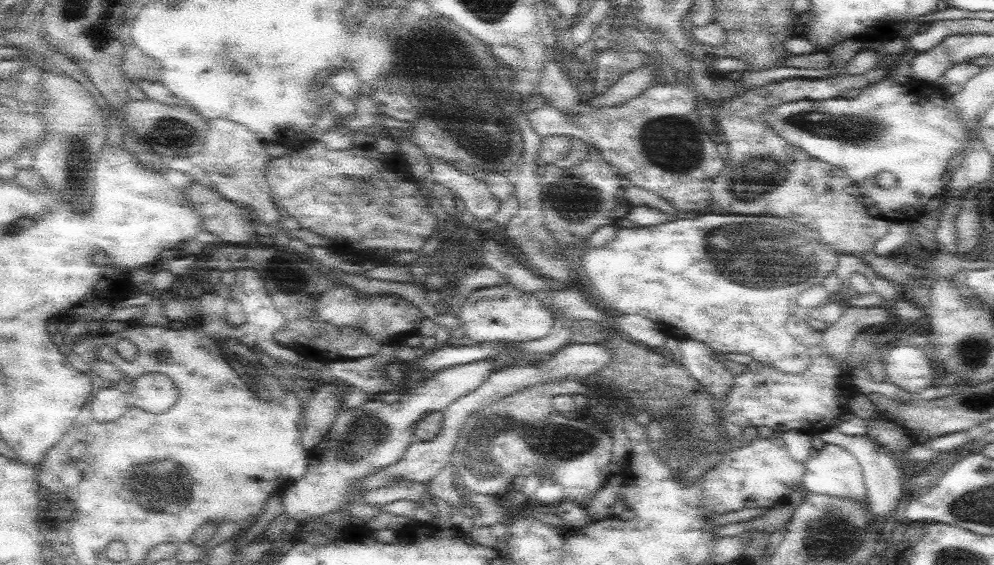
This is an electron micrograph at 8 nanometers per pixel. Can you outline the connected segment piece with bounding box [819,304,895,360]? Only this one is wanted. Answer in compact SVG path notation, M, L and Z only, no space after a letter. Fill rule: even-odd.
M885 304L871 306L871 308L847 308L841 318L823 330L823 342L819 344L829 356L837 360L847 360L847 350L853 342L853 338L865 330L885 330L895 322L893 310L889 310Z

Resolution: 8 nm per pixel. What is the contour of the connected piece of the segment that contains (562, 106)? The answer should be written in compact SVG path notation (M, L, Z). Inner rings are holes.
M557 60L545 62L541 70L541 86L537 90L539 96L545 96L549 100L549 106L555 106L555 110L565 114L573 112L581 96L581 92L577 92L577 88L571 86L569 76Z

